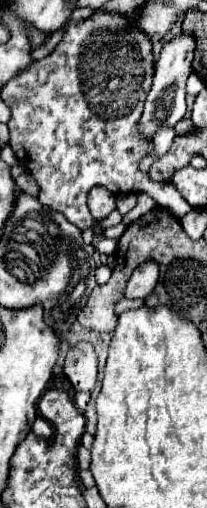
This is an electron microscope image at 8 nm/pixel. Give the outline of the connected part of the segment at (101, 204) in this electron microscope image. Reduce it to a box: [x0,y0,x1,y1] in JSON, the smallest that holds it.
[88,187,116,221]

